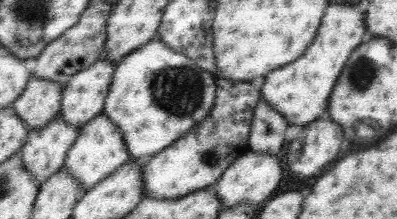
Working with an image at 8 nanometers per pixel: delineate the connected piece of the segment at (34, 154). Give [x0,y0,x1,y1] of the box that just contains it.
[18,116,78,185]

